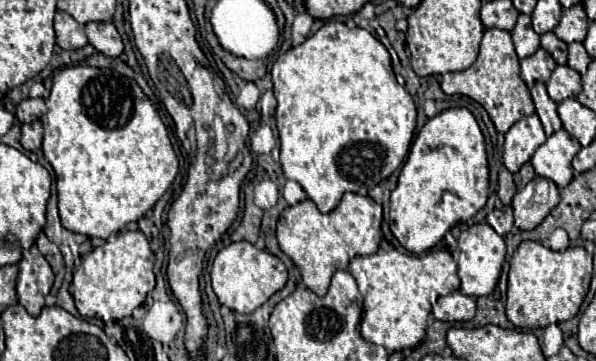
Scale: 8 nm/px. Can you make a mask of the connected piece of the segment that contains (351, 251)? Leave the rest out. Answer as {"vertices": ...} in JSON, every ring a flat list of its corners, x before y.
{"vertices":[[345,193,331,213,321,213,311,199,287,207,277,221,277,241,299,267,305,285,323,297,335,271,347,269,351,257,371,255,379,249,383,209,371,197]]}

